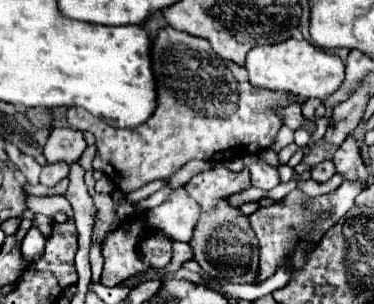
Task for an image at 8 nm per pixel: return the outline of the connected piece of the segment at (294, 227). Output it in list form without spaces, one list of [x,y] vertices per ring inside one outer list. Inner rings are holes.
[[[295,189],[291,191],[283,203],[275,203],[275,205],[269,205],[269,207],[261,207],[259,211],[255,211],[249,221],[253,225],[253,231],[257,233],[257,239],[259,239],[259,277],[255,281],[255,285],[263,283],[265,279],[269,279],[275,269],[279,265],[283,265],[285,257],[287,257],[287,249],[291,245],[297,245],[299,243],[299,235],[301,233],[307,233],[307,227],[309,227],[309,213],[303,209],[303,203],[307,201],[307,197]]]

